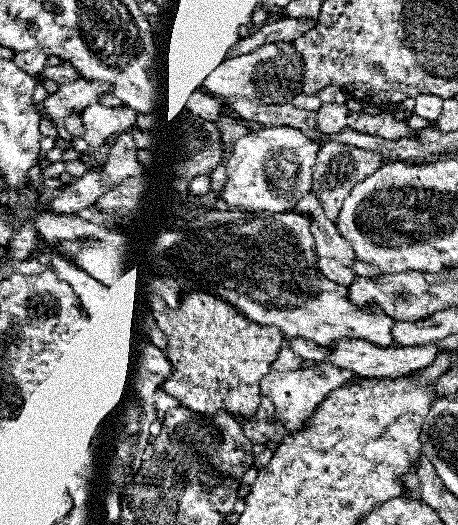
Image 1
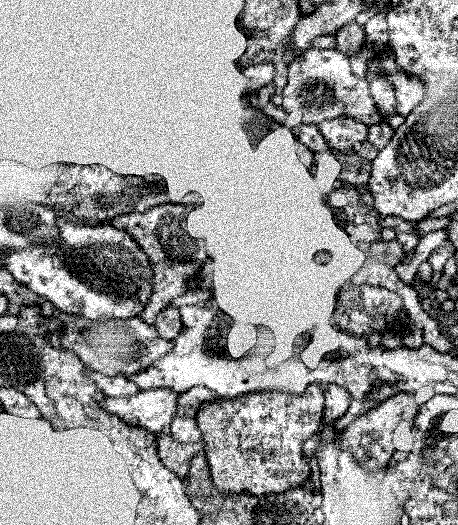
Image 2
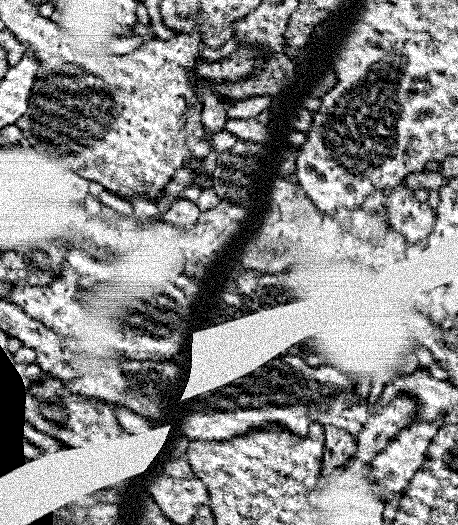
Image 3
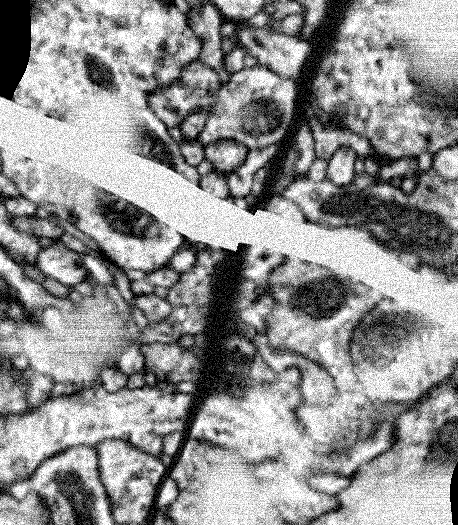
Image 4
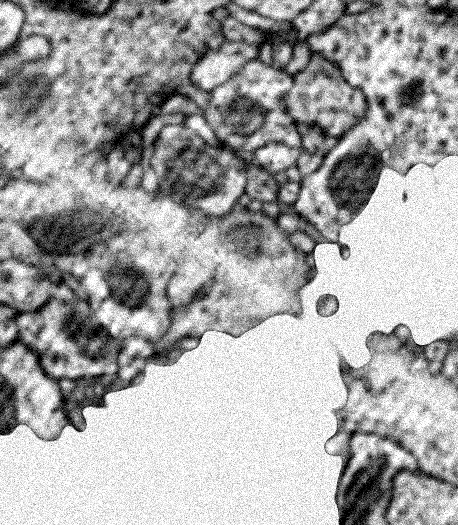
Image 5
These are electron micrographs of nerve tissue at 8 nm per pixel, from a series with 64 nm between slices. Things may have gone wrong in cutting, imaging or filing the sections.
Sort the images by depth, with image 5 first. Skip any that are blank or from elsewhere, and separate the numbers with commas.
5, 4, 2, 3, 1

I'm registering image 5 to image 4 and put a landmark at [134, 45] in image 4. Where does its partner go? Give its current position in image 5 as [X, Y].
[377, 57]

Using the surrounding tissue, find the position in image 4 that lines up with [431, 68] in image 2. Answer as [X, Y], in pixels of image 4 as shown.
[147, 83]

